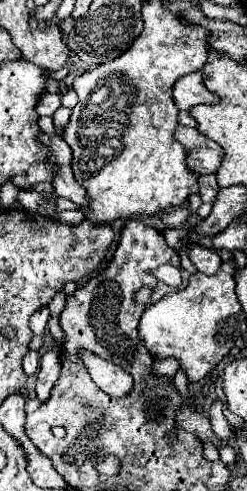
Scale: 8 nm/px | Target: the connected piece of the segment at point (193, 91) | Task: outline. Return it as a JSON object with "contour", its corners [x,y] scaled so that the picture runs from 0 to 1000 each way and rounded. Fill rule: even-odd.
{"contour":[[[769,149],[753,157],[729,157],[704,173],[704,210],[721,222],[777,222],[794,214],[874,214],[883,210],[883,193],[842,185],[826,165],[818,165],[818,149]]]}

